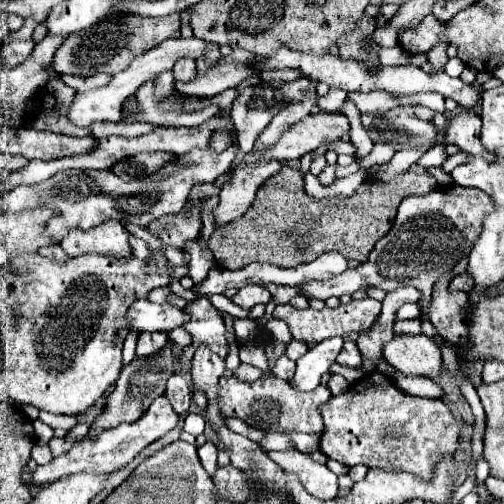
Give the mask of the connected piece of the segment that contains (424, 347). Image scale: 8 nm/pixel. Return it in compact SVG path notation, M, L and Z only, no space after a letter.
M425 335L393 337L385 345L385 361L407 377L437 377L443 371L441 349Z

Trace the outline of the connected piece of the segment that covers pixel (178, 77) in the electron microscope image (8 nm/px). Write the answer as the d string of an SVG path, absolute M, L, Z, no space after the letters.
M179 59L179 63L175 63L175 67L173 67L173 73L175 73L175 81L191 81L197 75L195 61Z

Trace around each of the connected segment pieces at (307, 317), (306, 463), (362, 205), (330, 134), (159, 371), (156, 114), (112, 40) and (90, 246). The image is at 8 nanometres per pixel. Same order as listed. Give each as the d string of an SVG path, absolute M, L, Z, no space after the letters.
M361 299L361 301L351 301L347 305L339 305L337 309L321 309L321 311L315 311L315 309L305 309L305 311L299 311L291 305L279 305L279 311L273 313L273 319L281 319L289 325L289 331L293 335L293 339L297 341L303 341L303 343L319 343L319 341L325 341L329 337L335 337L335 335L347 335L349 331L367 331L377 315L381 313L381 301L375 301L375 299Z
M271 451L269 457L289 473L295 473L307 493L319 499L333 499L337 495L337 475L325 465L315 463L309 455L293 451Z
M287 165L269 177L257 191L253 205L243 217L212 233L209 249L223 269L241 269L251 261L265 261L279 267L297 267L309 263L327 251L339 251L345 259L365 261L373 245L391 229L399 203L405 195L425 195L437 187L437 181L419 165L389 183L365 181L351 197L313 199L305 193L301 173Z
M341 113L307 115L301 123L285 131L279 143L265 151L261 157L267 161L301 159L305 153L315 151L323 141L341 139L345 133L349 133L349 121Z
M165 347L163 351L159 351L159 353L151 355L151 357L133 359L129 365L125 365L121 369L121 375L119 375L117 383L115 383L113 393L107 397L105 409L95 419L95 423L91 425L89 435L97 435L97 433L101 433L105 429L113 429L119 423L135 423L149 409L151 401L165 393L165 383L175 373L175 369L177 369L177 357L171 351L171 347Z
M163 71L155 79L149 79L143 83L137 93L135 93L141 113L129 115L129 121L149 121L155 125L165 125L165 127L199 127L207 119L217 115L217 107L205 107L203 111L195 113L177 113L177 111L163 111L157 105L167 99L167 97L179 97L179 93L173 89L171 83L171 71Z
M113 13L107 19L99 21L95 27L91 27L89 31L81 31L81 33L73 33L65 37L61 47L53 55L53 69L59 75L69 73L69 75L79 75L79 77L91 77L99 71L115 75L115 73L125 71L135 57L143 55L157 43L169 37L179 37L179 27L181 27L179 13L171 13L165 17L141 17L133 13L129 15Z
M105 221L89 231L69 231L69 235L61 241L61 247L69 257L99 253L113 259L123 259L131 253L129 233L119 221Z

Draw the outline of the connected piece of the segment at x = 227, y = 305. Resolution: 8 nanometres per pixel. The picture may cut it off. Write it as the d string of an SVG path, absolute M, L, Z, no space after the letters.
M211 295L209 301L213 303L213 307L217 307L223 313L229 313L229 315L235 315L235 317L249 317L247 311L243 311L241 307L237 307L235 303L231 303L225 295Z

